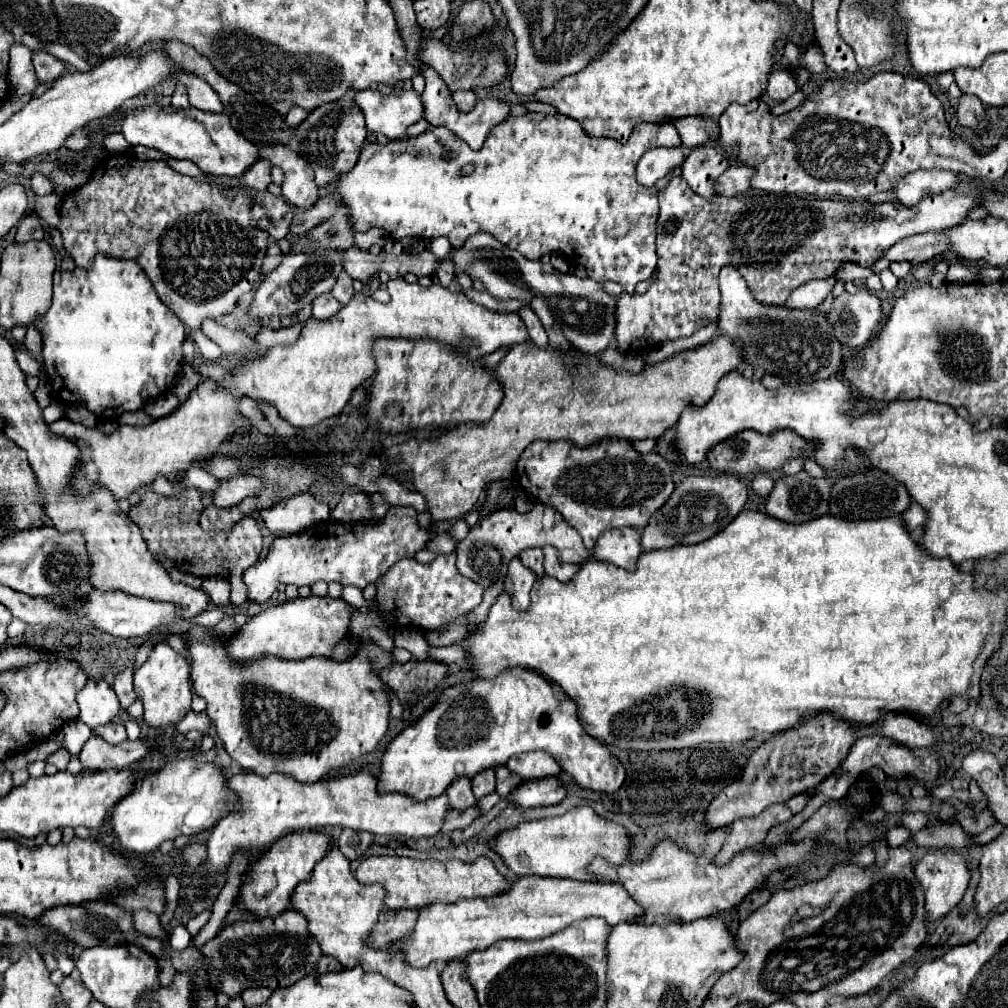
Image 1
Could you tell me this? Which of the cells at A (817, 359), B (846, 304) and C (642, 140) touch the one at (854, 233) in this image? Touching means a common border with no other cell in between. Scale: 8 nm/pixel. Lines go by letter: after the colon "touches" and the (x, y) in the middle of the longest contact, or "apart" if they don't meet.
A: touches (747, 287)
B: apart
C: touches (655, 230)

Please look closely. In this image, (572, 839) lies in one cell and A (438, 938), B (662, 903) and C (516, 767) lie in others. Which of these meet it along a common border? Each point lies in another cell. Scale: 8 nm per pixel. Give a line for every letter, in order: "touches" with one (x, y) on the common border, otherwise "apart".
A: touches (555, 877)
B: touches (602, 860)
C: apart

